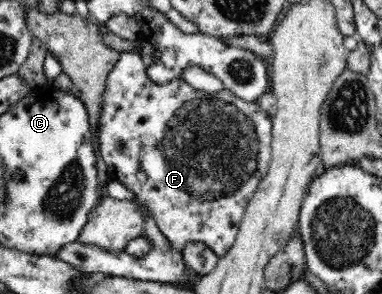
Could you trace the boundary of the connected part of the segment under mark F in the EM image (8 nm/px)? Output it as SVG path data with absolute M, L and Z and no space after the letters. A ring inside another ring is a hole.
M137 51L121 52L117 64L108 74L106 87L103 91L102 109L99 117L100 127L98 127L99 149L102 159L107 165L109 179L120 182L124 187L130 188L130 191L134 192L136 199L140 203L144 203L147 212L155 219L159 232L176 251L182 252L186 243L190 243L190 241L199 241L212 249L220 258L224 257L233 246L248 202L254 195L260 180L269 170L273 133L271 118L262 110L259 102L247 102L226 89L220 93L206 93L194 89L183 79L172 79L166 85L158 85L147 76L146 65L141 54Z

